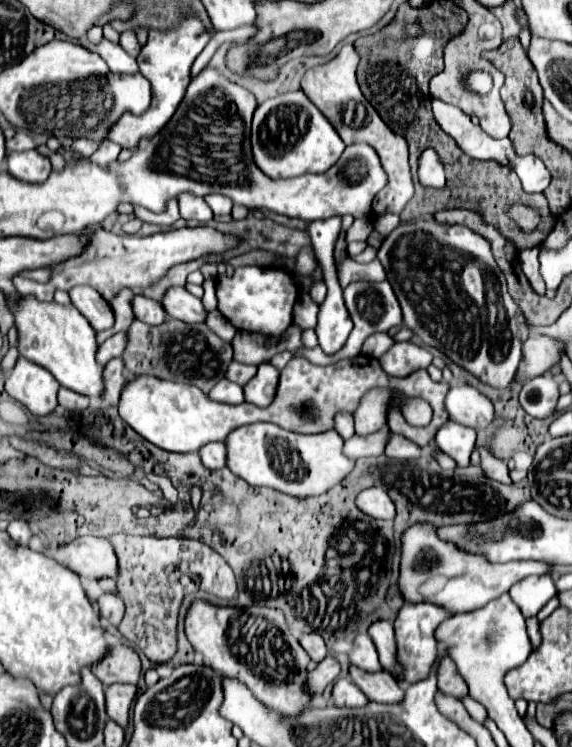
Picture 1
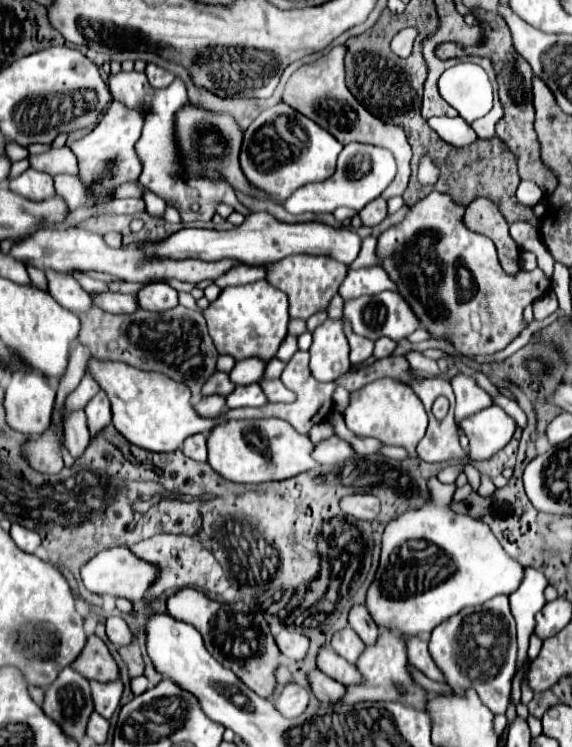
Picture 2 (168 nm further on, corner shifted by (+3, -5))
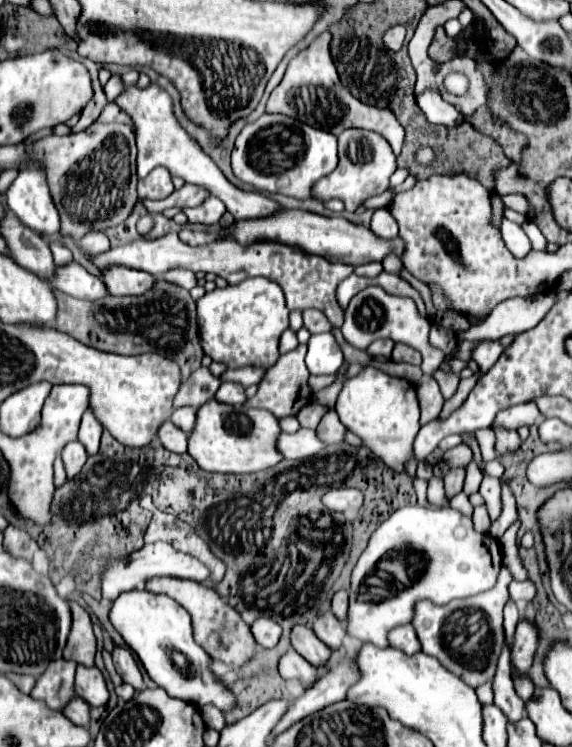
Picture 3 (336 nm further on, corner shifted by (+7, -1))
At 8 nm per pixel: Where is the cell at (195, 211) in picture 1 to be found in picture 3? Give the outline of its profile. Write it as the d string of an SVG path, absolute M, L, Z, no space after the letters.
M112 74L104 86L104 92L108 103L113 103L117 96L116 103L132 117L136 125L136 143L138 143L138 179L144 179L154 167L162 165L166 167L172 175L182 177L186 183L202 185L206 187L214 197L218 197L226 209L234 215L236 221L242 219L258 219L258 217L268 217L268 213L274 213L274 209L282 209L282 205L258 191L242 191L234 187L222 171L216 167L216 163L202 153L200 145L178 125L174 113L172 113L172 99L170 95L160 89L158 85L150 85L146 89L138 89L136 85L124 87L121 76Z

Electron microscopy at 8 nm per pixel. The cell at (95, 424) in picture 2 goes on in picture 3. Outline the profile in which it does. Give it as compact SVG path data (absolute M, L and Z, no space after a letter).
M90 409L84 413L82 423L80 423L80 433L78 433L78 441L86 447L88 455L98 453L100 447L100 435L102 435L102 425L98 425L96 417L90 413Z

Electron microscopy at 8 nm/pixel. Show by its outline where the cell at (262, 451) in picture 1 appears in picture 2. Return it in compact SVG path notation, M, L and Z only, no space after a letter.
M282 419L228 421L216 425L208 437L208 463L224 479L236 483L284 481L318 467L312 457L312 449L314 443L310 437L300 435Z

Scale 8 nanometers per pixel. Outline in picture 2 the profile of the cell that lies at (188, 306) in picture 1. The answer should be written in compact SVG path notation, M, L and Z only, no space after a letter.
M150 283L138 291L136 299L142 309L162 313L162 311L170 311L178 305L178 291L174 291L166 283Z

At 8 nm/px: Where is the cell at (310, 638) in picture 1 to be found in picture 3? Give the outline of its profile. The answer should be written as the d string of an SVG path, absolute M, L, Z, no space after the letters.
M258 617L252 625L250 631L254 635L254 641L262 647L274 647L280 639L280 625L276 621L272 621L270 617Z

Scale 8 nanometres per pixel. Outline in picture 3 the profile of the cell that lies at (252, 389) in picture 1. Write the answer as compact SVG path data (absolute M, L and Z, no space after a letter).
M222 383L220 389L216 391L216 399L220 403L228 403L228 405L242 405L246 401L244 387L238 383Z

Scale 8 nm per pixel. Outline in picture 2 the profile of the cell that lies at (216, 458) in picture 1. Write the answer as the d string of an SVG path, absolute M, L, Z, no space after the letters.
M192 435L184 441L182 445L182 451L186 457L194 459L194 461L200 461L200 463L206 463L208 461L208 447L206 447L206 437L204 435Z

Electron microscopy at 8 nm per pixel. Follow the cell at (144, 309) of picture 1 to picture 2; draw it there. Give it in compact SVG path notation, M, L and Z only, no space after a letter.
M108 291L102 295L92 295L92 299L94 299L94 305L98 305L100 309L108 313L116 313L116 315L130 315L140 309L136 295L122 295L122 293Z

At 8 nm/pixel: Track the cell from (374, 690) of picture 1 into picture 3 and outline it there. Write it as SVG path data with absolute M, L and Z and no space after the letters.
M294 625L290 631L290 645L312 665L322 665L330 657L330 649L304 625Z

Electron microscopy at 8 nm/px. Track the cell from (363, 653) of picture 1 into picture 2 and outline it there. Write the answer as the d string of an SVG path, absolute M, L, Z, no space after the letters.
M348 627L348 629L342 629L338 631L334 637L332 637L332 649L344 657L348 663L356 665L358 657L362 655L362 649L366 649L366 645L362 643L362 639Z

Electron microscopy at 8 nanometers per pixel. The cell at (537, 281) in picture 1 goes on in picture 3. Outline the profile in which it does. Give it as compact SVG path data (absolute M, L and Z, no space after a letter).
M482 343L482 345L478 345L476 349L474 349L474 355L472 355L472 359L480 365L480 373L476 373L476 379L482 375L482 373L486 373L486 369L490 369L496 361L498 361L498 357L500 357L500 353L504 351L504 347L500 345L500 343Z

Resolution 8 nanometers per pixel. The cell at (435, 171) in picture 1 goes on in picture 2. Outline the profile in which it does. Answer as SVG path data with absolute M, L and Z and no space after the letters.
M432 191L412 207L408 219L378 237L376 255L380 259L380 267L390 275L398 293L418 317L420 327L424 327L432 339L444 339L460 355L472 359L474 355L494 355L506 349L528 327L522 315L524 307L542 297L550 287L550 281L540 269L534 269L534 273L520 271L516 277L508 277L498 263L494 243L484 235L466 229L462 215L464 207L456 205L444 193Z

